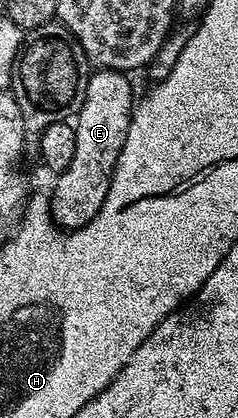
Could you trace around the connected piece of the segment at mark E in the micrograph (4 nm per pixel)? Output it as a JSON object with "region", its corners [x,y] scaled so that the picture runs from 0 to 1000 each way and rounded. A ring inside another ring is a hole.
{"region":[[[424,163],[387,170],[366,191],[357,244],[307,287],[324,330],[307,388],[227,423],[231,452],[206,459],[218,529],[269,550],[361,541],[416,510],[458,464],[466,419],[483,414],[508,349],[525,349],[559,266],[550,201],[534,189],[521,175]]]}

